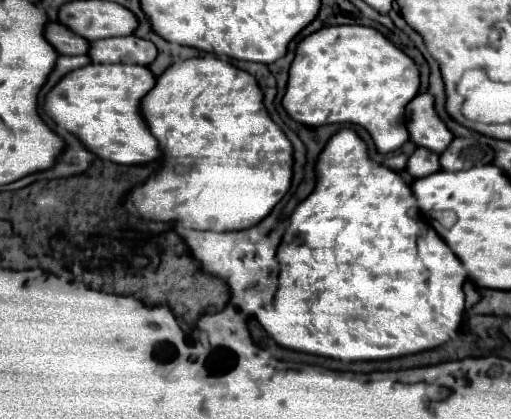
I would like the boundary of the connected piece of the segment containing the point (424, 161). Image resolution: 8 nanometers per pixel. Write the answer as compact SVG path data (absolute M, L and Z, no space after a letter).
M416 149L416 151L412 153L412 157L408 159L408 163L406 163L406 171L408 171L414 179L428 177L428 175L440 171L438 155L428 153L428 149Z

